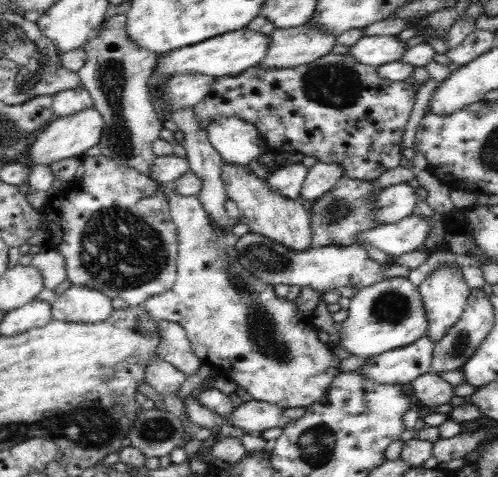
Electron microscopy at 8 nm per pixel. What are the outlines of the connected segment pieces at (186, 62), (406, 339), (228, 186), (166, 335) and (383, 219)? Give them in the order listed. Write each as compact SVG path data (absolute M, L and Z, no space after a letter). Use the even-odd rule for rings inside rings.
M244 27L234 32L209 38L197 45L185 46L181 49L168 51L161 57L158 56L149 76L150 83L153 88L156 88L162 80L172 78L176 74L188 74L188 72L190 74L204 74L215 79L222 76L234 76L243 70L256 66L266 56L268 50L269 35Z
M392 277L366 286L351 298L348 316L342 322L339 346L350 356L368 358L394 348L404 348L425 334L428 328L426 310L419 287L408 277Z
M223 162L222 180L227 197L238 205L240 222L248 226L254 234L274 240L290 251L308 251L312 247L313 234L311 229L311 216L303 208L298 199L282 197L278 192L270 188L266 179L257 178L248 172L246 166L234 166L233 163Z
M160 320L158 328L160 328L161 337L160 345L157 348L159 357L172 364L186 376L196 372L202 362L195 357L187 332L182 326L178 322Z
M406 183L394 184L378 194L377 220L382 225L395 224L413 214L416 190Z

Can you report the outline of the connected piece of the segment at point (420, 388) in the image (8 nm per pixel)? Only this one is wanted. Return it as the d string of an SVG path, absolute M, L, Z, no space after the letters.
M436 372L420 375L409 385L411 396L417 400L418 408L440 406L448 403L454 396L453 386Z

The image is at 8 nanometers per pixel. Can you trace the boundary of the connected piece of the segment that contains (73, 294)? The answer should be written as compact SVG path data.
M72 284L51 305L52 317L64 323L104 323L113 310L111 301L100 290Z

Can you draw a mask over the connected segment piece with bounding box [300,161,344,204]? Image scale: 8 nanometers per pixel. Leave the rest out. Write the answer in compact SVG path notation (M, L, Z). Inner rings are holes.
M318 161L308 170L308 176L304 179L301 188L302 200L308 200L314 204L318 198L332 190L342 178L342 167L338 163L324 163Z

